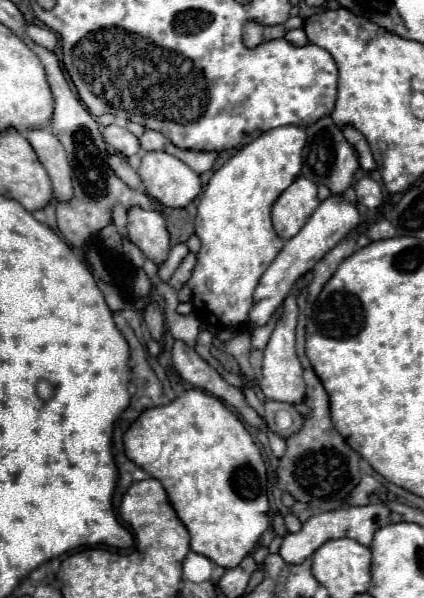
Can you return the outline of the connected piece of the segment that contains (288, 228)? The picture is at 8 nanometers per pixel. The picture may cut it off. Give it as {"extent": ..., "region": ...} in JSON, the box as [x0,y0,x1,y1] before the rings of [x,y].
{"extent":[273,176,319,240],"region":[[[299,176],[273,204],[273,228],[281,240],[291,240],[319,206],[315,182]]]}

